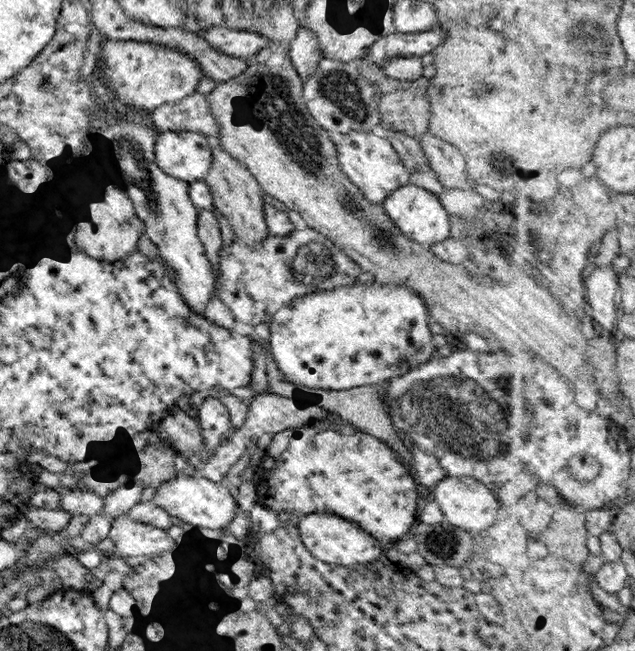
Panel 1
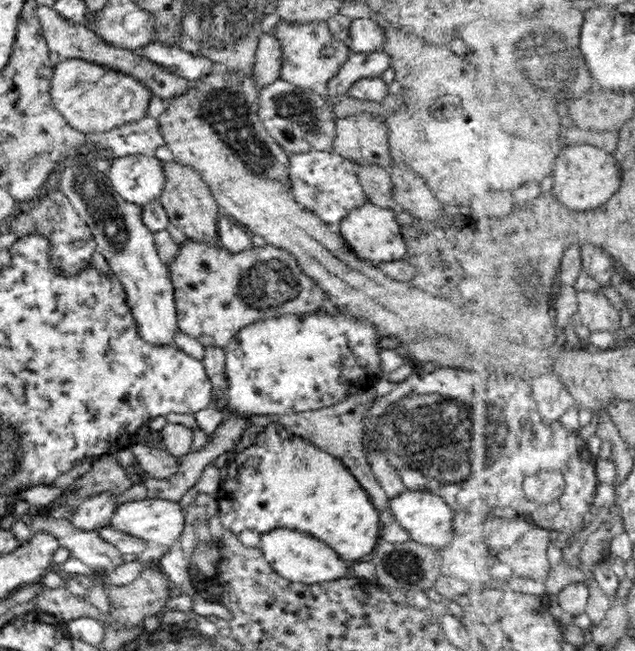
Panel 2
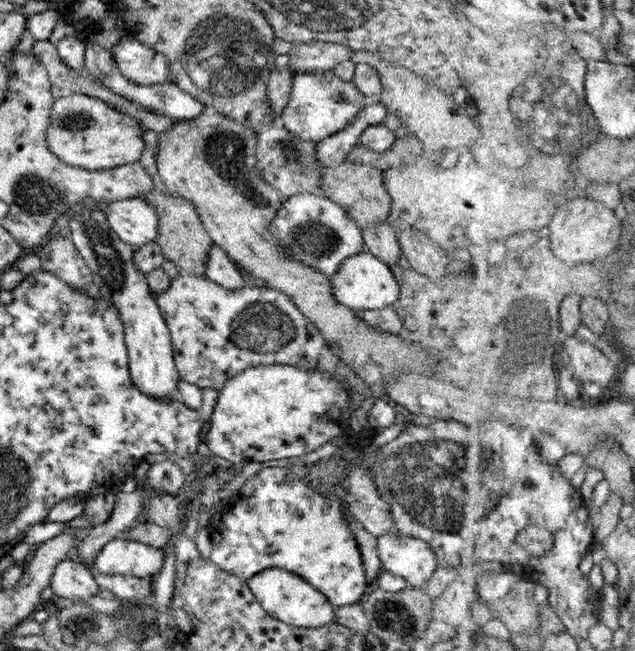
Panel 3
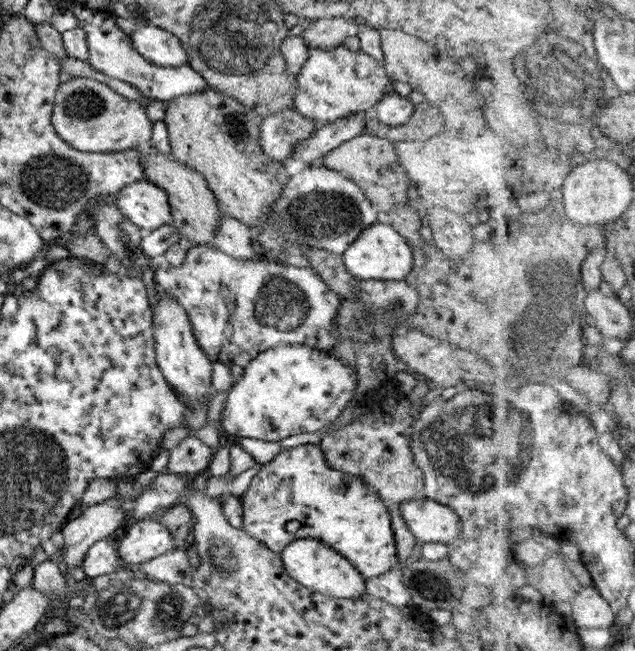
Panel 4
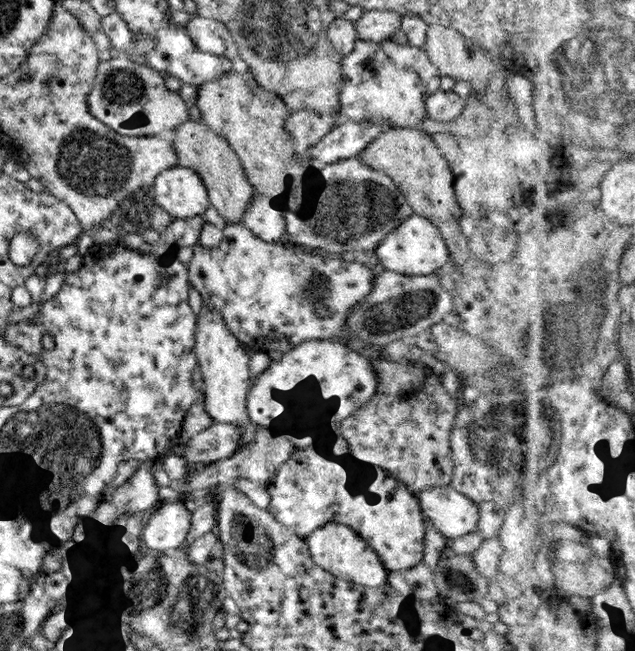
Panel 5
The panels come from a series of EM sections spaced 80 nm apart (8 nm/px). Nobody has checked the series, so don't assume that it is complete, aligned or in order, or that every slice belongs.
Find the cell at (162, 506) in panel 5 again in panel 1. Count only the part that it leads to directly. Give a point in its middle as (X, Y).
(200, 503)

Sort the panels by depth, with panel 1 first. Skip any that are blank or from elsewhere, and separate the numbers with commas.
1, 2, 3, 4, 5

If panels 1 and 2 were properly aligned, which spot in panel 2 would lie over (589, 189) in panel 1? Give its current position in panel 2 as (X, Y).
(550, 207)

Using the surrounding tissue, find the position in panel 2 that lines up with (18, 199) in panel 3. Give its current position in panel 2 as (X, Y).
(18, 162)

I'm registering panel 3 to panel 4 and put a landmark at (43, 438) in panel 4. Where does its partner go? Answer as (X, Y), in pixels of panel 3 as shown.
(15, 451)

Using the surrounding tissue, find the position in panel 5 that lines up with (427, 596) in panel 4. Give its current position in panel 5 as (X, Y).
(454, 590)

